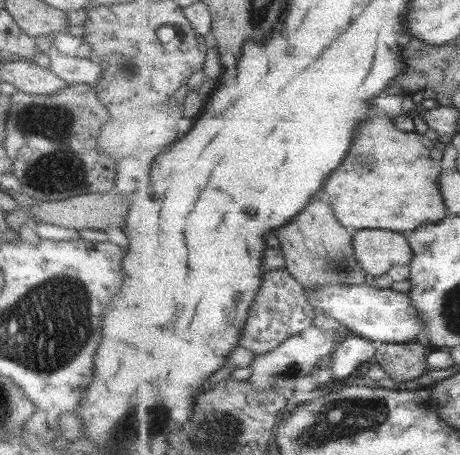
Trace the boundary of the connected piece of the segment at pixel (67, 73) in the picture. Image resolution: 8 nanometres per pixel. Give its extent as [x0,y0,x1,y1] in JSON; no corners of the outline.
[46,46,100,85]

